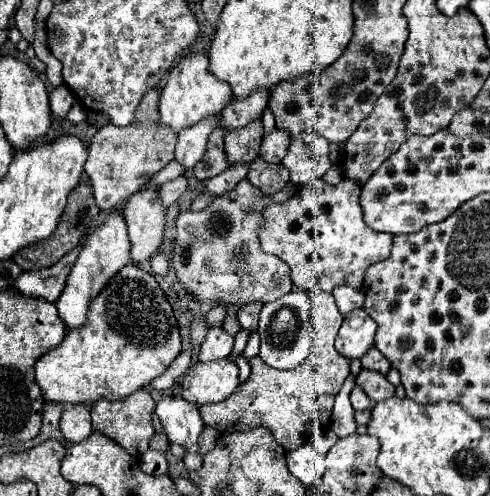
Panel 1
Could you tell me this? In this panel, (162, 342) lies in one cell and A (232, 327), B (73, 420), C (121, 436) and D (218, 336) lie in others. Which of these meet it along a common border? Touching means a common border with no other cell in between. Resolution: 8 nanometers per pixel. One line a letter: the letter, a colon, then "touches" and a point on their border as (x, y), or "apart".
A: apart
B: touches (79, 403)
C: touches (119, 398)
D: apart

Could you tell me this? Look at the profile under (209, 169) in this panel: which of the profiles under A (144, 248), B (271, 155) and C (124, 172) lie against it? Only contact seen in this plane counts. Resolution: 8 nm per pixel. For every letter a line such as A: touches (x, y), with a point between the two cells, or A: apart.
A: apart
B: apart
C: apart

